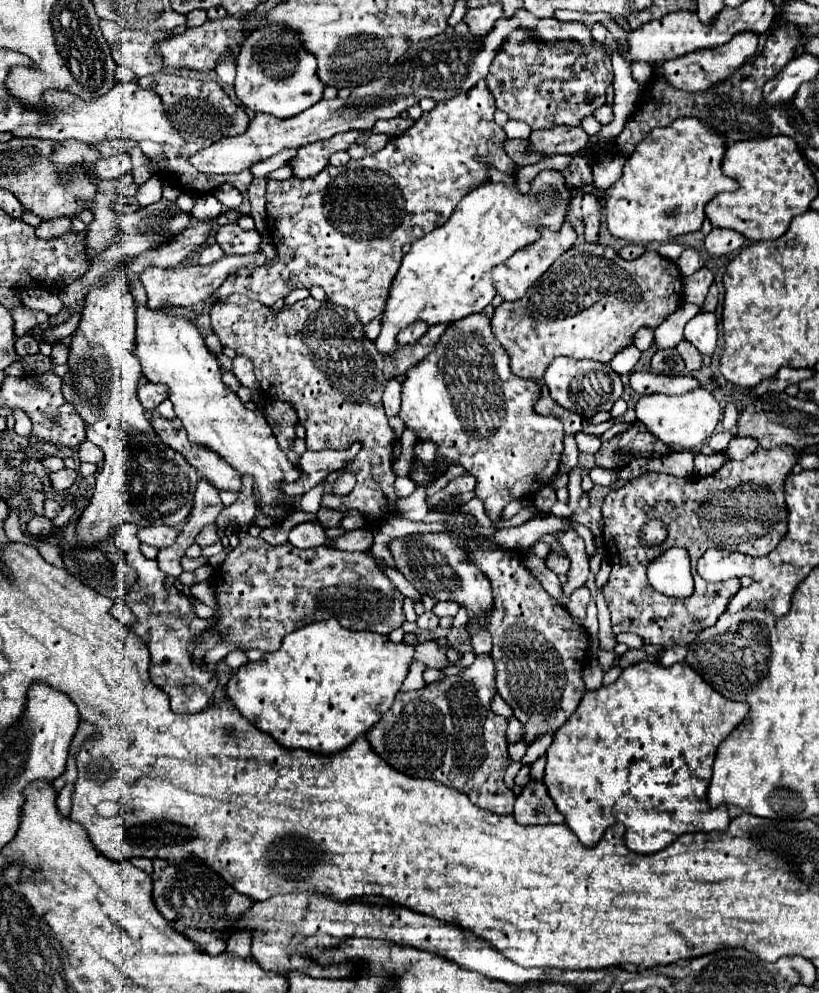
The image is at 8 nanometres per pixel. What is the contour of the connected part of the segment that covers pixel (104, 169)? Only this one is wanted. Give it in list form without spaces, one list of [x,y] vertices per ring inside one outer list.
[[[121,152],[121,154],[115,154],[111,158],[99,158],[93,164],[91,174],[99,180],[115,180],[129,170],[131,170],[131,158],[127,152]]]

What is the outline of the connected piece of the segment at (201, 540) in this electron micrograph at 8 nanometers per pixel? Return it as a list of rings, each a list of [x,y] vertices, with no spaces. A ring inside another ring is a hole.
[[[215,524],[203,526],[203,530],[201,530],[201,532],[197,534],[197,538],[195,538],[195,542],[197,542],[201,548],[213,544],[215,540],[217,540],[217,528],[215,528]]]

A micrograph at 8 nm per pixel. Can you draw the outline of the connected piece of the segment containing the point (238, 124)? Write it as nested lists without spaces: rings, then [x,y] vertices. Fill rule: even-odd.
[[[155,74],[155,76],[137,78],[137,84],[141,88],[151,88],[159,94],[163,108],[165,108],[165,116],[169,118],[169,122],[173,122],[175,130],[185,138],[183,150],[189,154],[197,152],[199,148],[211,146],[213,142],[225,136],[243,134],[249,126],[251,116],[245,112],[245,108],[235,104],[223,92],[221,84],[213,80],[203,82],[203,80],[191,80],[191,78],[183,78],[175,74]]]

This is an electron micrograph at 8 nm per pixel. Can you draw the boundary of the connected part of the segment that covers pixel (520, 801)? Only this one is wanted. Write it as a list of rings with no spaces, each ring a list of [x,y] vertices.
[[[533,780],[531,784],[527,784],[521,790],[521,794],[515,798],[513,818],[523,826],[565,822],[563,814],[559,814],[559,810],[555,808],[555,802],[549,796],[545,782],[541,780]]]

